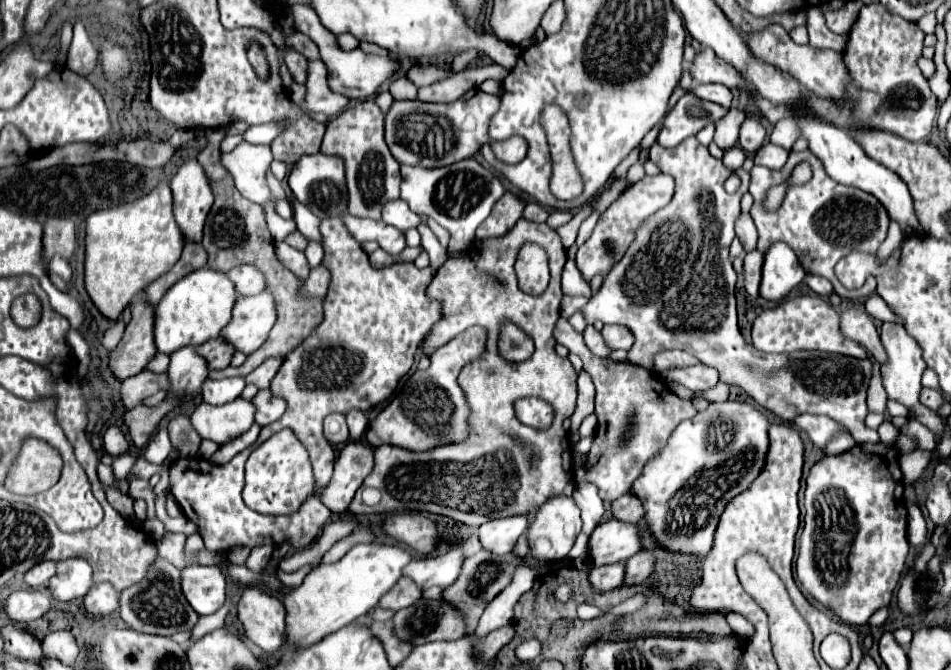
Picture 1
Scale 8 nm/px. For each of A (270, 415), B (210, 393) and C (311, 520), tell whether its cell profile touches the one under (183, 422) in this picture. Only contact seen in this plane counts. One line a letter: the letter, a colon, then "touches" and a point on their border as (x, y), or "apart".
A: apart
B: apart
C: touches (187, 458)

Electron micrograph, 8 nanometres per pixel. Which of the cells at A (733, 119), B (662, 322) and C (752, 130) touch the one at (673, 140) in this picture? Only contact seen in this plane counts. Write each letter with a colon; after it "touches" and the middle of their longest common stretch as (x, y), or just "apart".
A: touches (722, 117)
B: touches (677, 144)
C: apart

